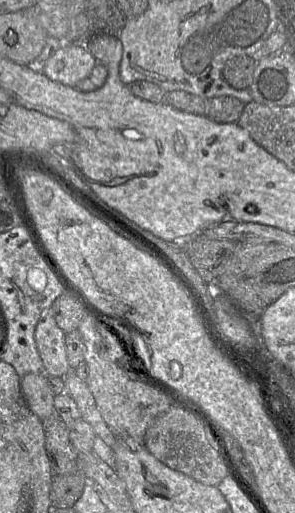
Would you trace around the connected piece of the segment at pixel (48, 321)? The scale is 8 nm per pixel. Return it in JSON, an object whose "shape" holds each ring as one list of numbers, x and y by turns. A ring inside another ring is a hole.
{"shape":[[45,308,35,329,35,341,48,376,65,377,70,368,65,344,66,332,56,323,52,308]]}

